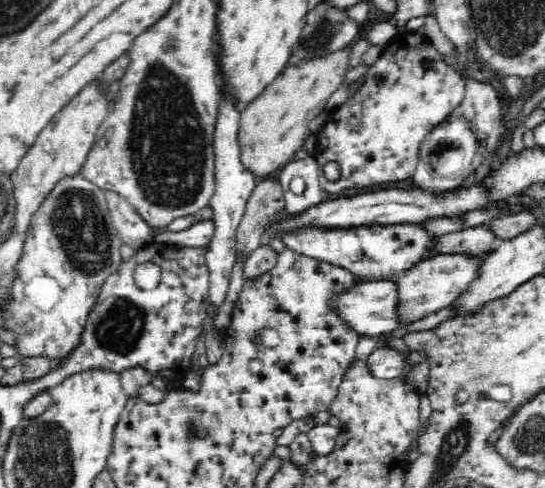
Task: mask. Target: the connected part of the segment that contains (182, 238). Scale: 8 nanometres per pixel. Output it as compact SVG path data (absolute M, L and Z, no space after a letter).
M211 219L198 221L185 230L179 232L160 232L153 236L153 242L171 243L177 246L202 246L207 247L214 232Z

